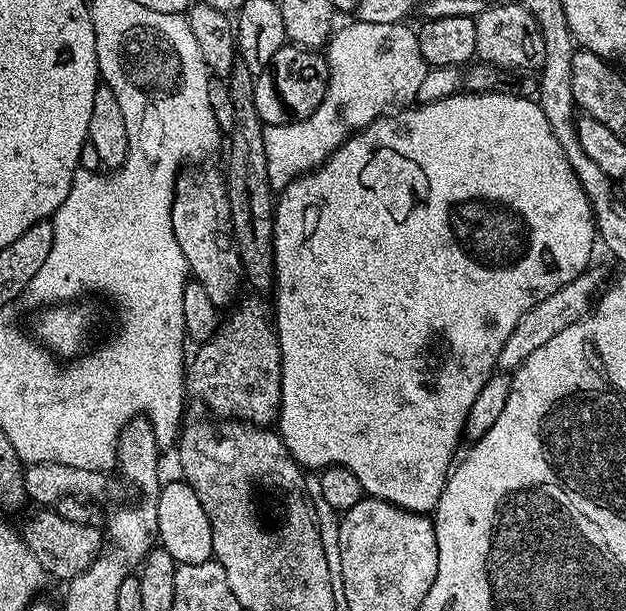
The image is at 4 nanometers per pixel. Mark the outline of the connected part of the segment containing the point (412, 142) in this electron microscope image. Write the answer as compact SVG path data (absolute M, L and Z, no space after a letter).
M465 92L463 95L447 97L441 101L426 101L417 104L417 109L404 107L393 112L387 117L380 118L372 125L367 125L359 133L352 134L348 140L343 141L338 148L326 158L319 169L312 170L302 177L297 177L283 192L279 194L274 205L274 220L272 223L272 238L274 239L274 251L276 252L276 280L274 282L274 294L276 293L276 321L274 320L274 333L280 346L280 370L282 371L282 399L280 400L280 415L278 418L278 432L284 441L284 446L290 451L296 464L305 470L319 471L330 465L341 465L354 475L358 475L358 483L369 497L377 497L397 505L403 509L409 509L412 513L431 514L436 508L438 499L444 490L444 483L448 480L450 470L453 468L452 456L456 448L462 445L464 436L464 424L466 415L470 415L470 407L474 399L478 399L478 391L488 382L490 374L497 368L499 352L503 344L509 339L518 321L540 300L553 295L559 288L565 287L583 271L589 268L588 260L592 257L592 244L597 244L598 234L592 211L592 205L584 194L582 183L577 179L576 172L570 167L542 107L531 97L511 97L510 95L498 95L497 93L473 93Z

